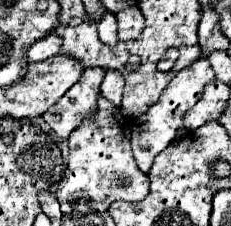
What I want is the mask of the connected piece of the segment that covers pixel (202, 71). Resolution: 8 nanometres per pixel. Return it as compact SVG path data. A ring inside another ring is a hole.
M202 57L194 65L190 65L188 69L178 71L178 75L164 89L160 101L156 105L152 105L142 117L132 121L132 153L134 153L134 159L136 159L138 169L142 173L148 173L150 165L154 163L154 157L158 153L162 153L162 149L166 149L166 145L172 143L172 139L176 137L176 131L184 123L182 121L184 113L198 101L198 97L202 95L202 89L210 81L214 81L214 69L212 69L210 61L206 57Z

